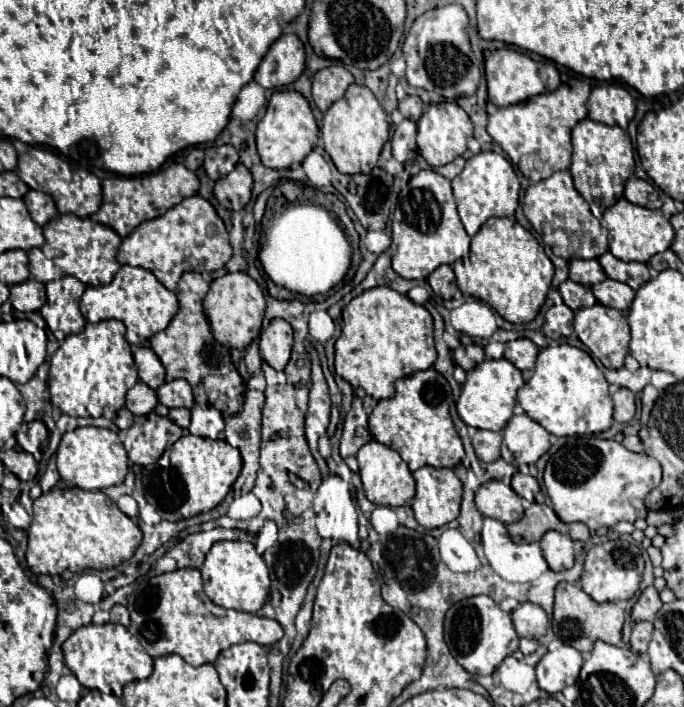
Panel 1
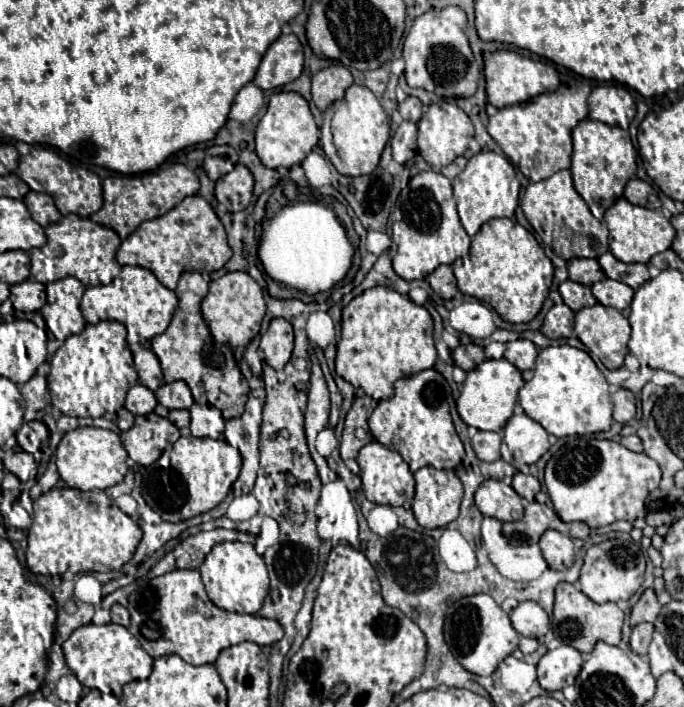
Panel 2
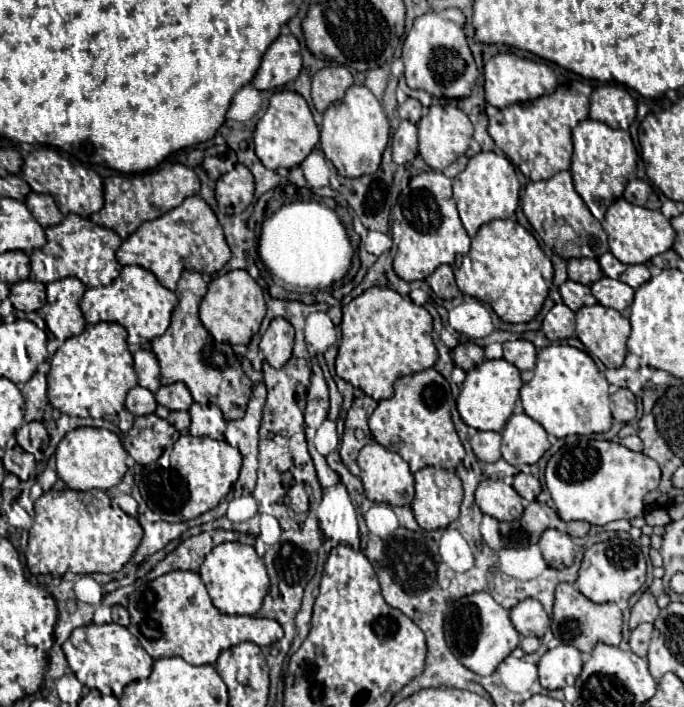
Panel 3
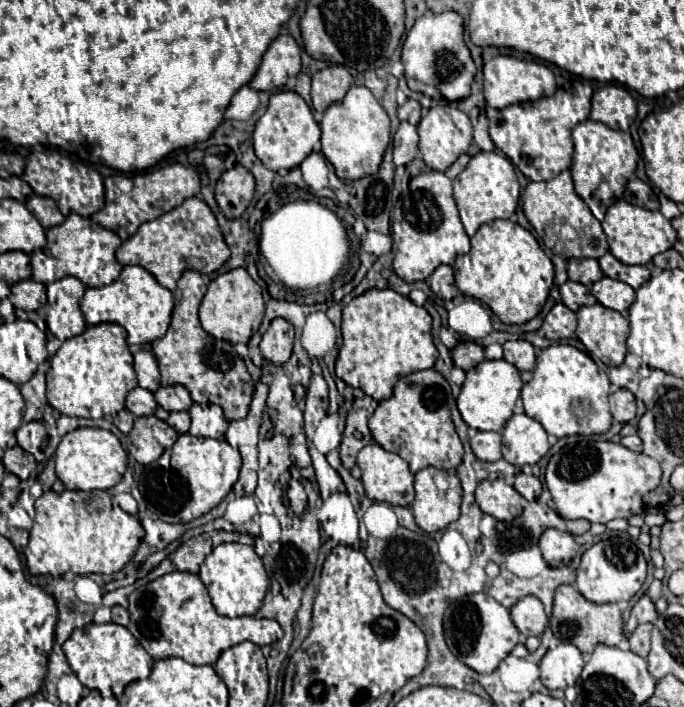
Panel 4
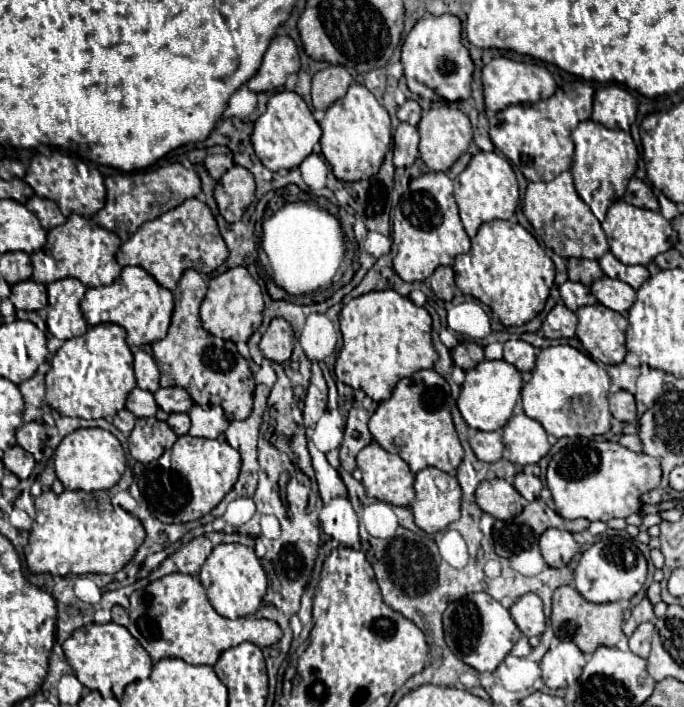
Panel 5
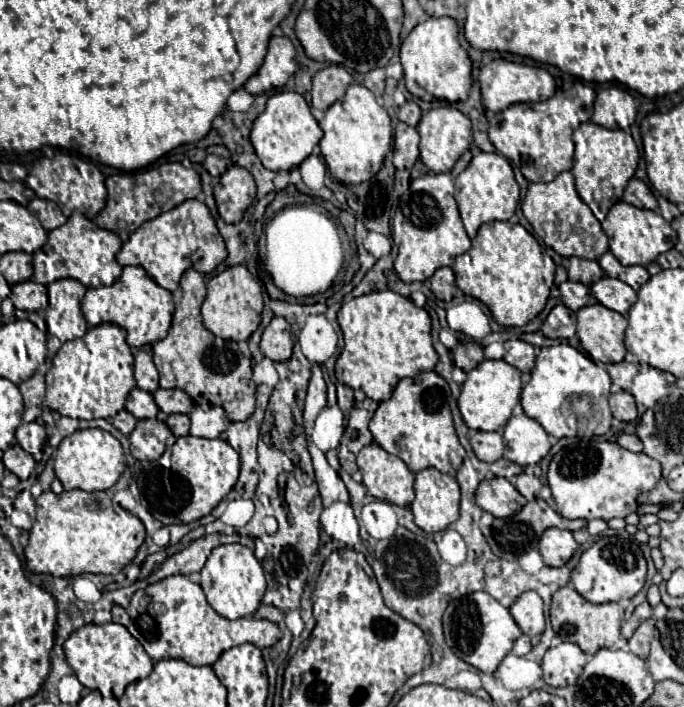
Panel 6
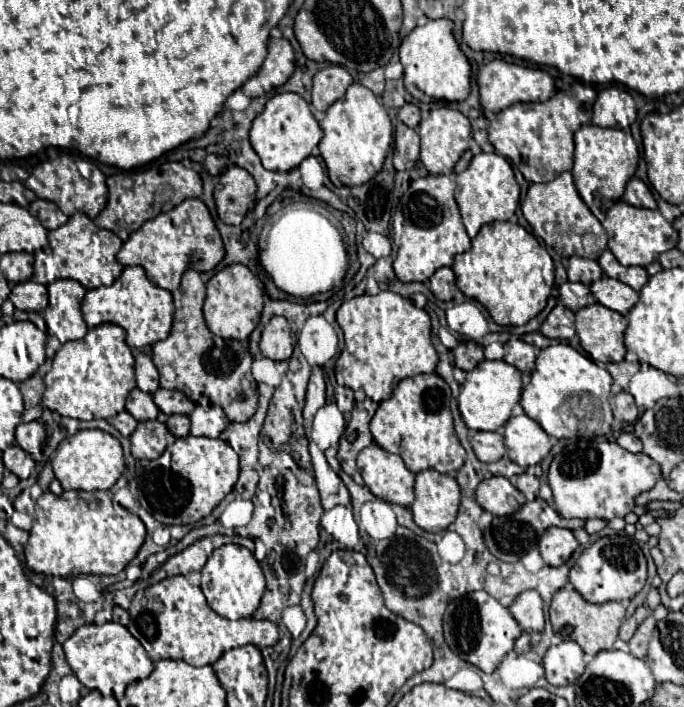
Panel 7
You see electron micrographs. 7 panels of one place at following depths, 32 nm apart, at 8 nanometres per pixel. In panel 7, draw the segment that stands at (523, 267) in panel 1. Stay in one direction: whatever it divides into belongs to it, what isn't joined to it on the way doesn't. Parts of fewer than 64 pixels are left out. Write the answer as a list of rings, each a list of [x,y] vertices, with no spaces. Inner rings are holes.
[[[510,222],[484,224],[472,240],[470,254],[458,254],[452,270],[458,288],[468,298],[478,300],[500,326],[522,326],[532,320],[546,306],[555,285],[555,266],[546,248],[520,224]]]

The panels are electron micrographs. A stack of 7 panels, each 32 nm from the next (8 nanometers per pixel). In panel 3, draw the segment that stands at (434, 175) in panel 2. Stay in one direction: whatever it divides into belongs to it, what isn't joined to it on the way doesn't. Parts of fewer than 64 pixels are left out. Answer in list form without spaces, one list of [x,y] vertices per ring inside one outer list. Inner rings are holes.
[[[430,170],[410,180],[410,194],[392,212],[392,238],[396,244],[394,272],[406,280],[426,280],[440,264],[454,264],[456,256],[466,256],[470,238],[460,222],[452,198],[452,180],[442,172]]]

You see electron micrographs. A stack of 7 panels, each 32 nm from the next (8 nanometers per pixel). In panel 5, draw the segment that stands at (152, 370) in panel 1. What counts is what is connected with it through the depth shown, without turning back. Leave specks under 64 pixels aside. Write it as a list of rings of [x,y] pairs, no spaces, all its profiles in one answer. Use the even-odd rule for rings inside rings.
[[[138,350],[134,354],[134,374],[136,374],[136,380],[138,380],[138,386],[142,390],[148,390],[148,392],[156,392],[160,388],[158,380],[160,380],[160,372],[156,368],[156,362],[154,358],[144,352],[144,350]]]

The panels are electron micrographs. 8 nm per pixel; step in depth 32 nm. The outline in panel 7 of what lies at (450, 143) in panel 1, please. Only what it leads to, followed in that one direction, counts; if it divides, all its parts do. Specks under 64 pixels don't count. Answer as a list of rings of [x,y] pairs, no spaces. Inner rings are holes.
[[[452,108],[430,110],[430,116],[416,126],[416,132],[420,136],[420,148],[422,148],[420,162],[426,166],[430,174],[444,174],[444,176],[450,176],[454,172],[454,164],[468,150],[472,140],[468,118]]]

